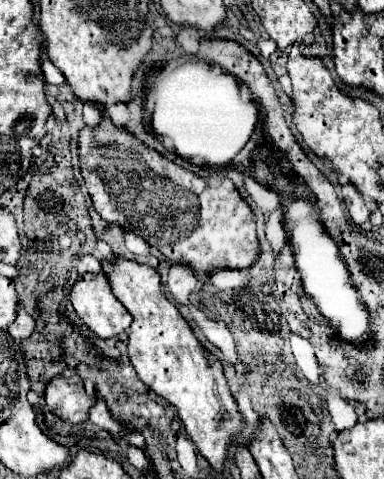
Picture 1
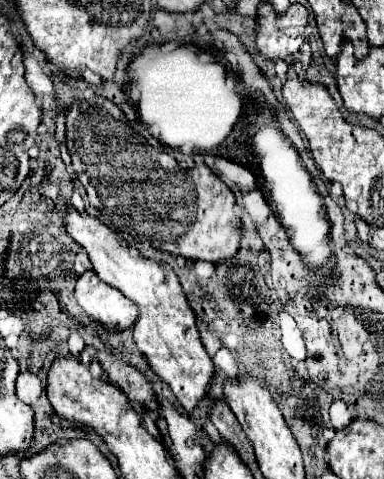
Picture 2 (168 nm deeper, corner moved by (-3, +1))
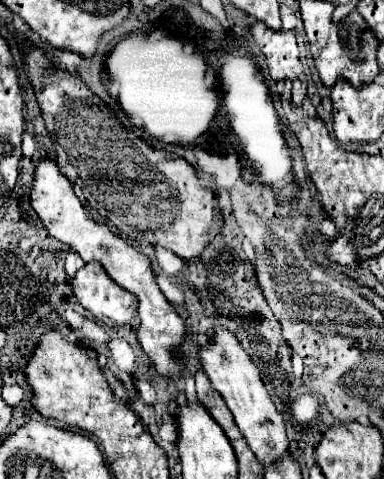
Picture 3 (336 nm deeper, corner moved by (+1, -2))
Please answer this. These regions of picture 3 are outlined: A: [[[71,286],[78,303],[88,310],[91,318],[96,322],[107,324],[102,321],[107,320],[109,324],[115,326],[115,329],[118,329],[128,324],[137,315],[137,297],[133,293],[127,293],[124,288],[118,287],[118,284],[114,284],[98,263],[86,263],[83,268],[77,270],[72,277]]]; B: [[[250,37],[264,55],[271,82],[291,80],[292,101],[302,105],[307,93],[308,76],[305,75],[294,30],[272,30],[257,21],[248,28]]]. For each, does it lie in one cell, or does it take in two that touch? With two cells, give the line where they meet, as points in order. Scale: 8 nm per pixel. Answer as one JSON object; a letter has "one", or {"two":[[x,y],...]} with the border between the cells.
{"A":"one","B":"one"}

